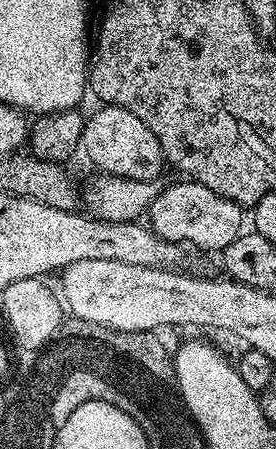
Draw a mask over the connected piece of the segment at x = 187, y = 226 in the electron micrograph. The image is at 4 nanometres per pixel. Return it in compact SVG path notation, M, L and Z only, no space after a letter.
M180 179L177 185L165 184L161 188L148 209L146 221L153 233L167 241L179 241L196 249L223 251L240 236L240 224L246 221L246 213L236 202L218 195L210 187L202 187L202 183L197 181Z

